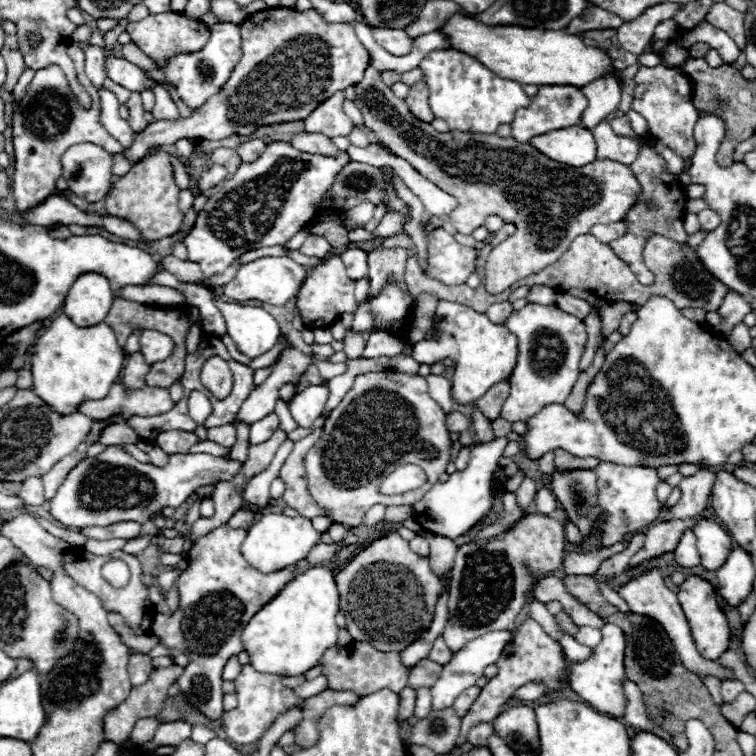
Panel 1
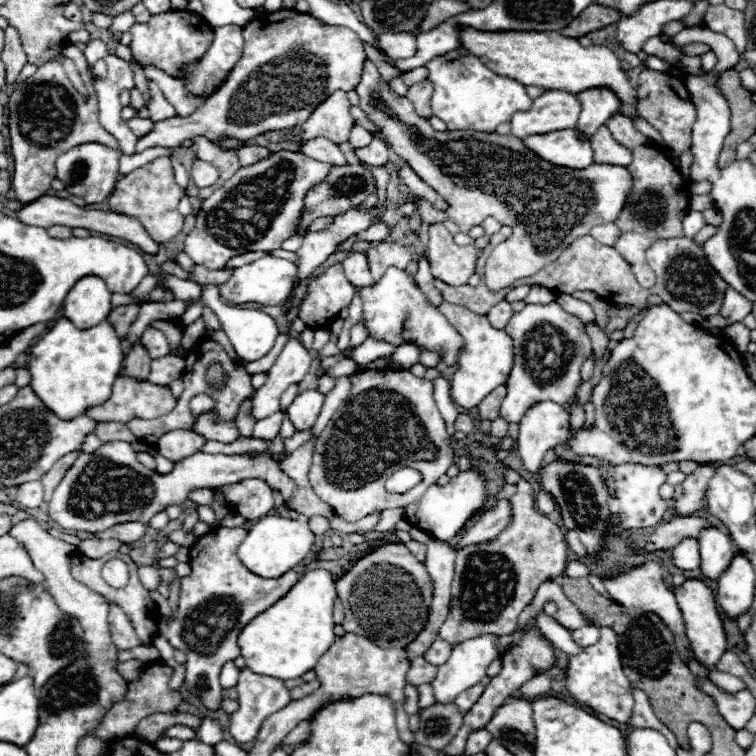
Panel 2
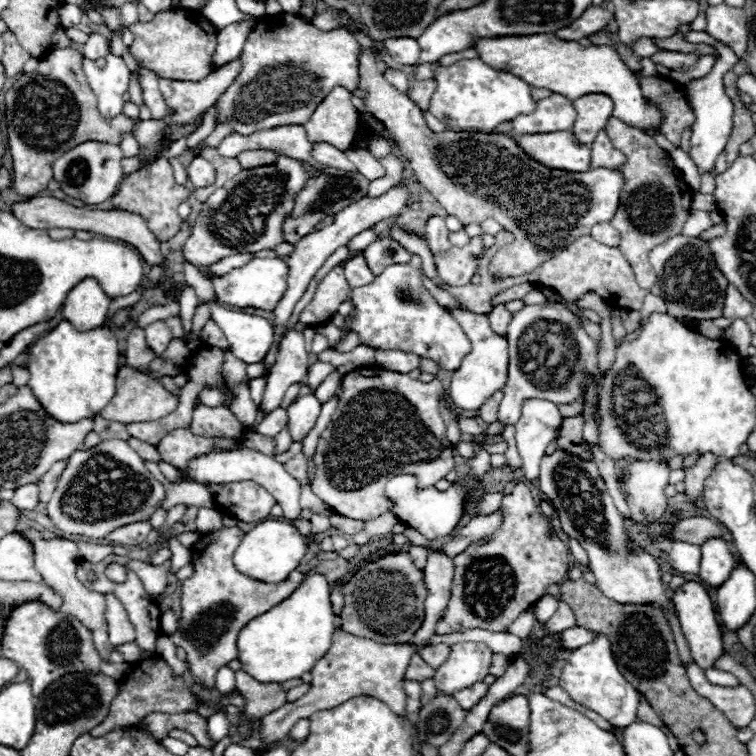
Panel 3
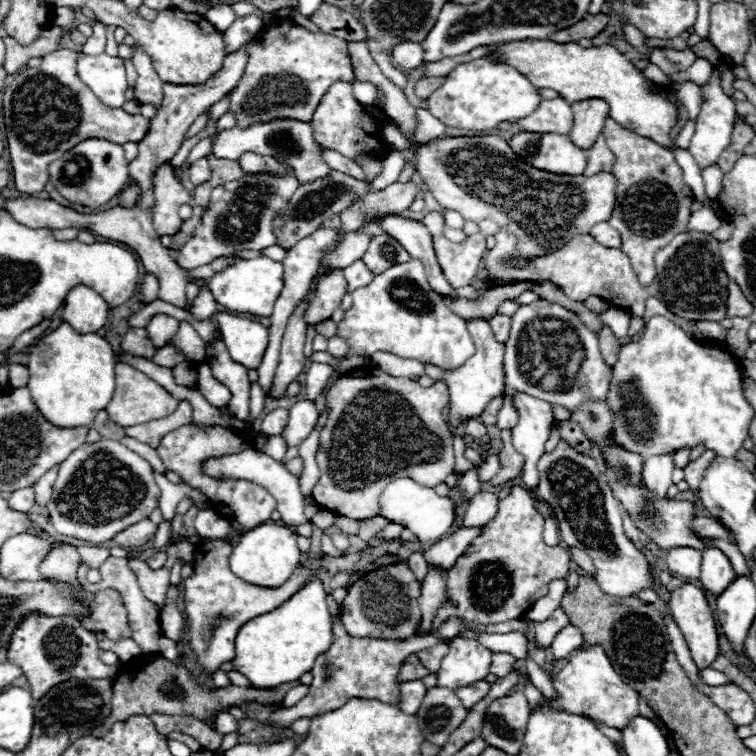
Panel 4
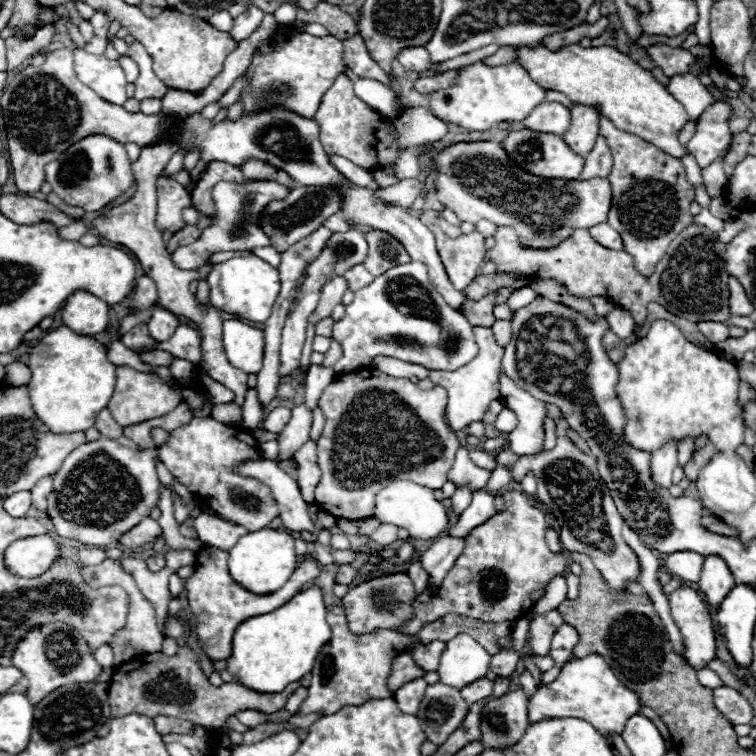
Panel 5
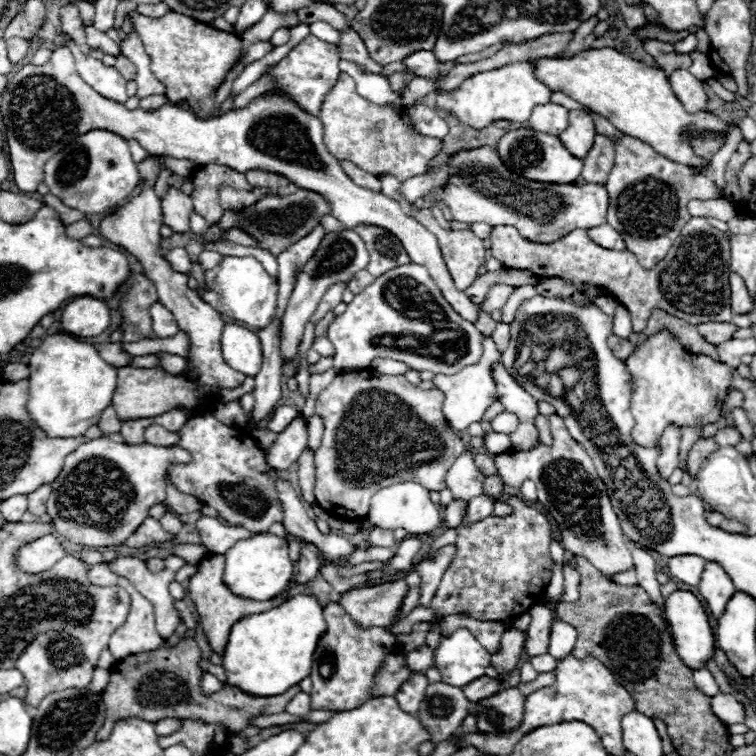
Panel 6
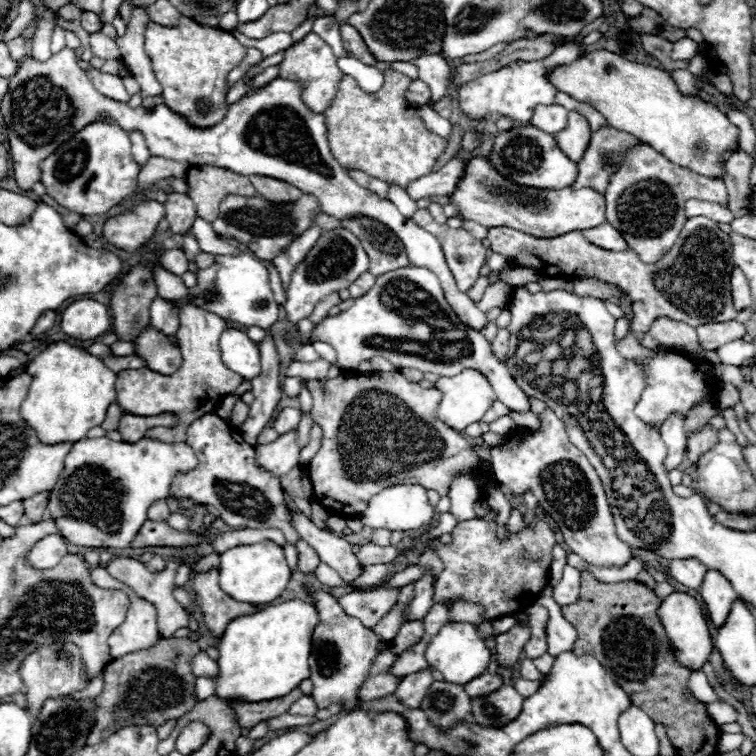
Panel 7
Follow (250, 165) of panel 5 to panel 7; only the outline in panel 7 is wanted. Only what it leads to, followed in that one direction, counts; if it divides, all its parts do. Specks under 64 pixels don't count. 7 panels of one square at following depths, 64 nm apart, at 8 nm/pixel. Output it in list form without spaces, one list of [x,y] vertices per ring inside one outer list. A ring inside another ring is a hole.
[[[250,176],[250,182],[262,198],[268,198],[270,202],[276,204],[292,204],[296,201],[296,195],[302,193],[296,186],[268,176]]]

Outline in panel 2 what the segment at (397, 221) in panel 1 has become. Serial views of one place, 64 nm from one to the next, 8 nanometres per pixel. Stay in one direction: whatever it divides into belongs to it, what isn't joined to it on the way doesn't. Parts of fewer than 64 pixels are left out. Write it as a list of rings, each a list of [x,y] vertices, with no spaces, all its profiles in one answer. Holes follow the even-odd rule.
[[[374,224],[366,232],[360,234],[360,240],[384,240],[390,234],[386,224]]]

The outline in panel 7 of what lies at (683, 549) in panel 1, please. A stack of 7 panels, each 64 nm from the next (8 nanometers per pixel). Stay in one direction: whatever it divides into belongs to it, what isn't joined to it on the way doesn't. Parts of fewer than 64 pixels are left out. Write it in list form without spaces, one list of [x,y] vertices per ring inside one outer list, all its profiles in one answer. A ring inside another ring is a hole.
[[[696,558],[672,560],[672,562],[668,564],[670,576],[672,576],[676,582],[688,586],[688,588],[698,588],[698,586],[702,584],[702,580],[704,580],[706,570],[708,570],[708,568],[706,568],[704,564],[700,564]]]

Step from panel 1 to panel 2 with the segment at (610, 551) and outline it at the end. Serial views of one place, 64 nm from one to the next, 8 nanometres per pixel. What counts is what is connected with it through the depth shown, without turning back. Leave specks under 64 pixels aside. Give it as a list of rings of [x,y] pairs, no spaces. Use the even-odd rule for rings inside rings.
[[[572,558],[572,560],[568,560],[566,562],[566,570],[564,570],[564,574],[566,576],[570,576],[570,578],[580,578],[580,576],[588,576],[592,570],[590,570],[590,564],[588,562],[584,562],[584,558],[580,560],[580,558]]]

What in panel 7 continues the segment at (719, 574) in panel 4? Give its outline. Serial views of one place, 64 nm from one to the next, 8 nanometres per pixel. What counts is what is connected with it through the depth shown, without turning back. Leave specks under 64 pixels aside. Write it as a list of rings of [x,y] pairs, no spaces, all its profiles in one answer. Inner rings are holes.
[[[708,570],[706,572],[704,582],[700,586],[700,596],[706,604],[706,610],[710,614],[712,624],[716,624],[718,628],[726,622],[730,606],[738,598],[732,584],[718,570]]]

